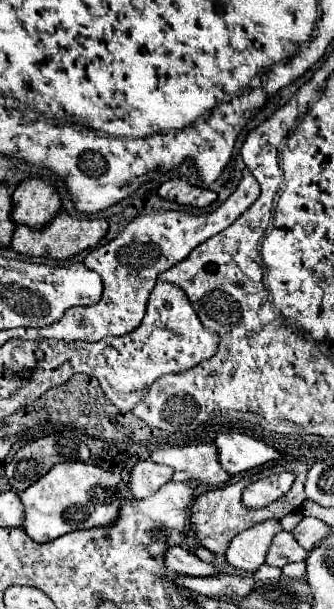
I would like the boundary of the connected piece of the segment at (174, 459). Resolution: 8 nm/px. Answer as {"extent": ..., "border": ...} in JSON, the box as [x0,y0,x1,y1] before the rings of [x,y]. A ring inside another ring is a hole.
{"extent":[151,443,229,485],"border":[[[213,443],[159,447],[151,453],[151,461],[173,467],[173,481],[201,481],[207,485],[221,485],[229,479],[229,475],[219,467]]]}

